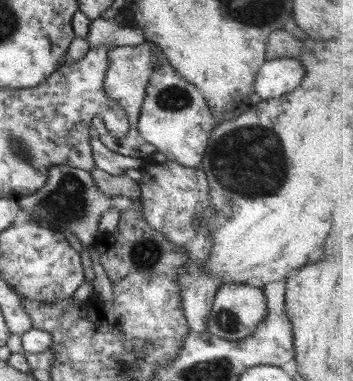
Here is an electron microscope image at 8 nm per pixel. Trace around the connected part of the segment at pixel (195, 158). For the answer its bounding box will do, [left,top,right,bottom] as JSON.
[138,52,218,168]

